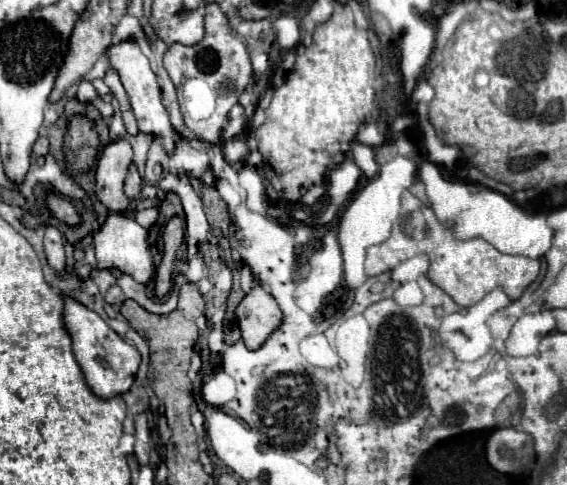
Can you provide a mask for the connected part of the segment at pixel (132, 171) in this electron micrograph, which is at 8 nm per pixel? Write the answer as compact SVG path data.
M131 163L127 178L125 178L125 194L129 198L135 198L135 196L139 196L139 192L141 192L141 176L136 165Z

